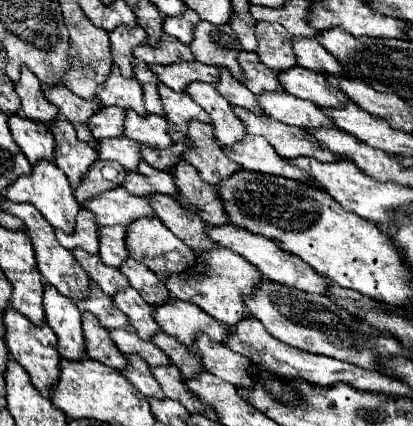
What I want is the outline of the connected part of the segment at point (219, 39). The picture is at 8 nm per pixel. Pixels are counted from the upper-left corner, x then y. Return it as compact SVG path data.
M201 20L193 30L193 40L189 48L195 60L211 66L225 66L237 80L243 80L243 72L237 62L241 46L229 26L215 26Z

